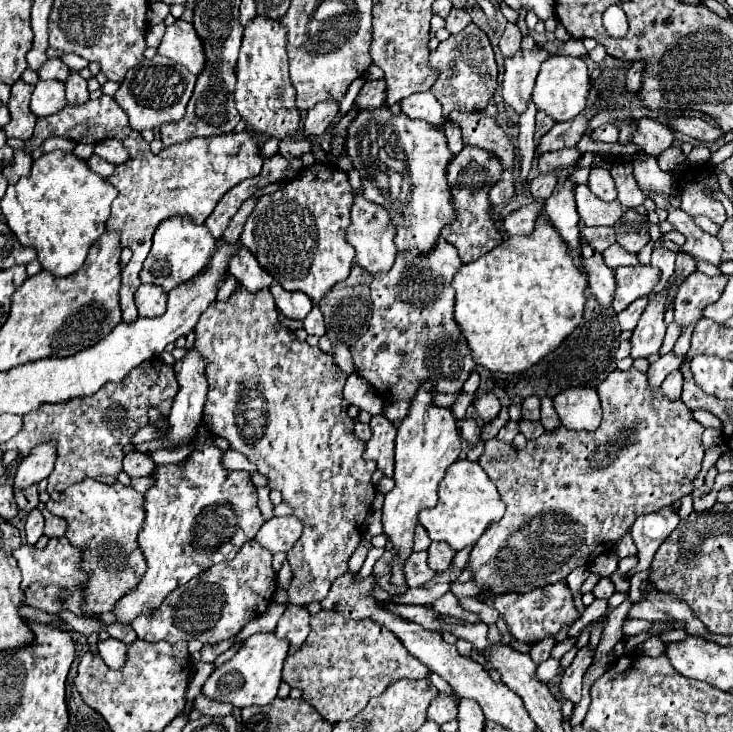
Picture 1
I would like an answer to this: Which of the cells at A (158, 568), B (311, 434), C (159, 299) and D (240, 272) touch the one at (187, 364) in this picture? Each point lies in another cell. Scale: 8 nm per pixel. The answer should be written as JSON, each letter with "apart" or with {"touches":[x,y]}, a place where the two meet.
{"A":{"touches":[196,430]},"B":{"touches":[206,379]},"C":"apart","D":"apart"}

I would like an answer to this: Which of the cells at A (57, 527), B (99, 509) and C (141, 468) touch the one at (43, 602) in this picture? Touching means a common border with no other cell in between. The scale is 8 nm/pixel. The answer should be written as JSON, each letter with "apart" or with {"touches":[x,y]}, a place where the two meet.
{"A":{"touches":[57,536]},"B":{"touches":[83,571]},"C":"apart"}

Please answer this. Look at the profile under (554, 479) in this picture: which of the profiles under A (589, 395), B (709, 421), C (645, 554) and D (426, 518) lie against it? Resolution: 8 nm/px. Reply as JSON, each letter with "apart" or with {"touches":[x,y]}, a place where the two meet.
{"A":{"touches":[600,421]},"B":{"touches":[697,420]},"C":{"touches":[649,513]},"D":{"touches":[499,497]}}

